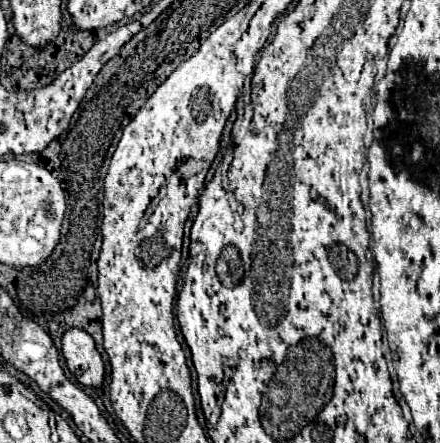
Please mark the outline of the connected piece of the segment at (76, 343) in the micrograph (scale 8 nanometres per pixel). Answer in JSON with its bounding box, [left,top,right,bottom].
[61,328,105,388]

